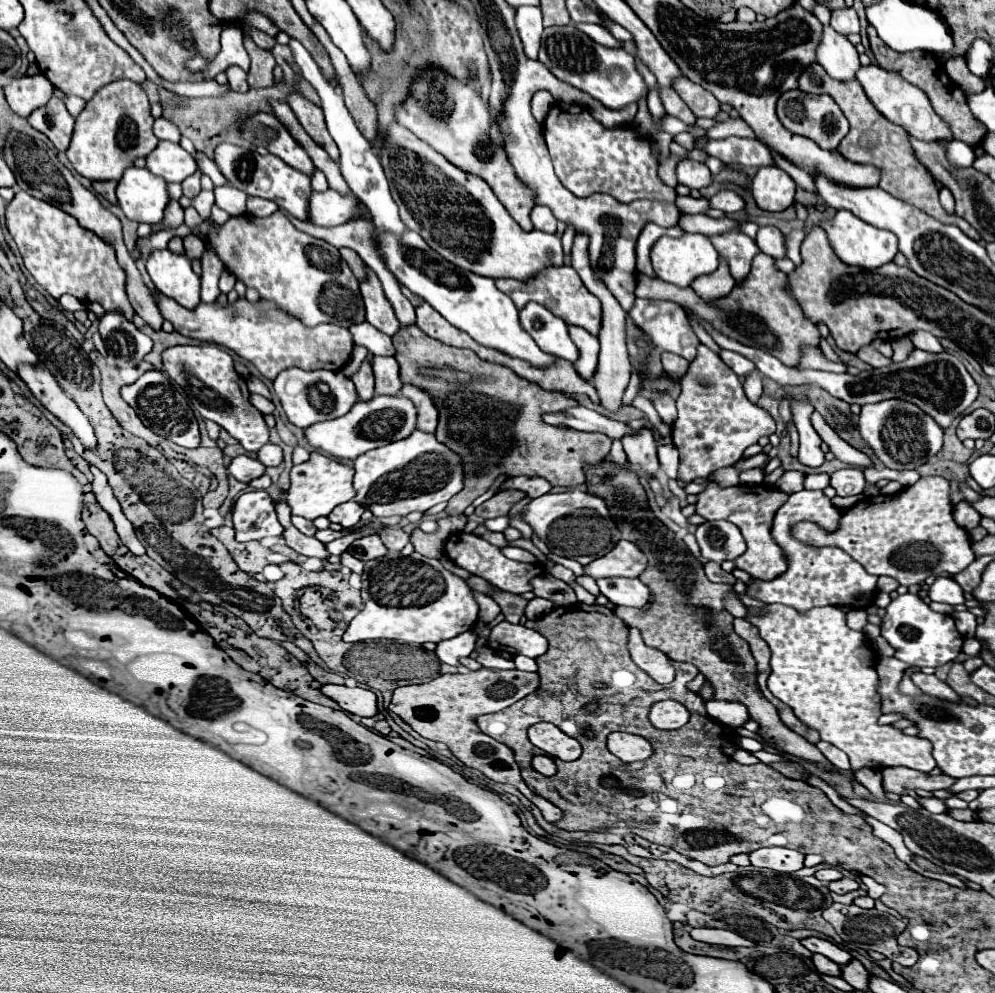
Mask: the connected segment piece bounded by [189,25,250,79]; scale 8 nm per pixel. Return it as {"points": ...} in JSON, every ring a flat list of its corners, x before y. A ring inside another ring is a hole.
{"points":[[229,25,221,31,221,51,213,61,207,61,203,57,189,61,189,67,193,71,205,71,209,79,233,65,241,67,245,72,250,69,250,58,243,47,243,31,235,25]]}

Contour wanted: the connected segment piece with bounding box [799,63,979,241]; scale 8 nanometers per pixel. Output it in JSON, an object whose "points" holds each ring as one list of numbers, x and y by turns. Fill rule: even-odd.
{"points":[[815,63,801,75,799,89,805,93,827,93,835,99,835,103,841,107,843,115,847,117,847,121,851,125,847,137,839,145,839,153,853,163,869,163,869,165,877,167,881,171,881,189,883,191,903,199,905,203,911,203,911,205,923,209,927,215,935,217,941,223,957,225,967,237,971,237,975,241,979,239,979,233,965,219,961,219,957,215,947,215,943,211,943,207,939,203,937,183,935,183,933,175,919,163,919,159,915,159,915,153,911,151,909,135,899,125,893,125,891,121,883,119,883,115,879,115,879,111,867,99,863,87,859,87,857,81,851,81,851,83,835,81,825,73,825,69,821,65]]}

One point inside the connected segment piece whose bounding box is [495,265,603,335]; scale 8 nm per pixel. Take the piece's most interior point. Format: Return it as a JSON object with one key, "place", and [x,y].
{"place":[560,290]}

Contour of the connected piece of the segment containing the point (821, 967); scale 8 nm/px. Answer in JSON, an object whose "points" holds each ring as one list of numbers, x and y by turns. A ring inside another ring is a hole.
{"points":[[813,955,813,963,815,963,815,969,823,975,835,975,835,977,841,975,841,967,823,955]]}

